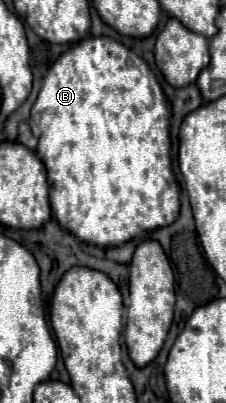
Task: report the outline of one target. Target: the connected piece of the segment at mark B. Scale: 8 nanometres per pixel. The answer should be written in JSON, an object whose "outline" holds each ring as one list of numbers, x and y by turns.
{"outline":[[85,37,83,41,75,43,69,51,65,51,49,69,49,73,43,79,43,87,39,91,39,97,31,109,31,119,29,119,33,135,39,139,37,145,37,155,43,161,47,169,47,181,49,181,49,199,51,199,51,209,59,225,63,229,71,231,77,239,85,243,93,243,99,247,115,247,123,245,143,231,159,229,165,225,171,225,177,215,179,215,179,185,171,169,171,141,169,141,169,105,167,99,161,91,161,85,155,77,155,73,149,69,149,65,135,55,131,49,127,49,123,43,111,39,111,37]]}

